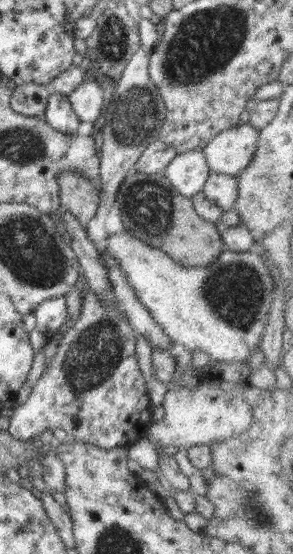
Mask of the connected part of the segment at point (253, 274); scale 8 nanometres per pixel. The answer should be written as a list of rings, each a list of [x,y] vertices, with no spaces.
[[[127,231],[110,234],[106,240],[106,250],[118,260],[120,269],[126,274],[127,283],[172,340],[176,350],[183,345],[191,352],[199,349],[217,362],[248,364],[251,353],[261,342],[275,289],[275,278],[256,251],[233,252],[225,249],[208,265],[186,267],[165,254],[164,250],[148,245]]]

